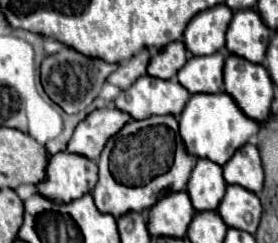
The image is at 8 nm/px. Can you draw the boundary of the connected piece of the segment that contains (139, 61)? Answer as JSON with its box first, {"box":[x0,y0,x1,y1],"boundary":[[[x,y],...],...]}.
{"box":[107,50,149,90],"boundary":[[[141,50],[139,54],[135,54],[131,60],[123,62],[117,66],[117,70],[107,78],[107,82],[115,84],[117,88],[125,90],[129,88],[139,76],[145,76],[145,68],[149,64],[149,50]]]}

